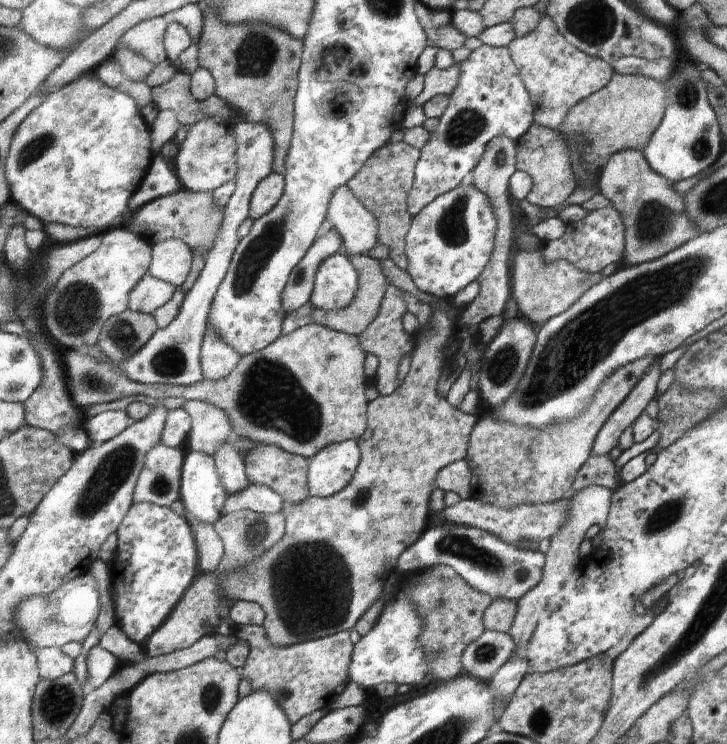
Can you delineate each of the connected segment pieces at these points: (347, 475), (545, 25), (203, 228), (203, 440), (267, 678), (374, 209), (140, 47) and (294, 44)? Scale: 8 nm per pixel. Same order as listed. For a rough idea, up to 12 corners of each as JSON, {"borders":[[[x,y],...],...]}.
{"borders":[[[354,439],[310,459],[314,497],[343,491],[362,462]],[[553,18],[507,48],[534,103],[560,134],[569,113],[615,74],[568,44]],[[181,188],[136,210],[124,228],[151,246],[179,239],[208,254],[225,210]],[[201,401],[181,408],[191,419],[187,450],[213,456],[234,440],[223,409]],[[239,626],[251,691],[292,725],[347,688],[349,631],[284,647]],[[387,143],[347,188],[379,220],[380,242],[408,272],[407,209],[422,150]],[[162,16],[132,26],[116,49],[129,47],[148,61],[167,59],[164,38],[171,20]],[[202,7],[197,62],[285,177],[303,42]]]}

